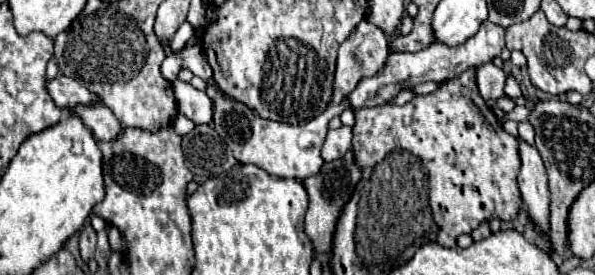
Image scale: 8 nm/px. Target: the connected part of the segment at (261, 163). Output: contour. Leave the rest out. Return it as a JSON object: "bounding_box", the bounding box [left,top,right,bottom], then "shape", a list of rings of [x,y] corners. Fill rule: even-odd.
{"bounding_box":[205,84,350,180],"shape":[[[207,84],[205,92],[213,100],[215,132],[227,142],[227,146],[233,150],[235,158],[241,164],[255,164],[271,176],[295,178],[295,180],[303,180],[321,170],[321,166],[323,166],[321,146],[323,146],[325,134],[329,130],[327,124],[333,116],[340,116],[344,110],[350,109],[349,103],[344,99],[340,104],[329,104],[327,110],[323,114],[319,114],[317,118],[313,118],[305,124],[299,124],[299,126],[291,126],[291,124],[283,124],[283,122],[263,120],[251,108],[247,108],[243,102],[225,98],[225,94],[213,84]]]}

